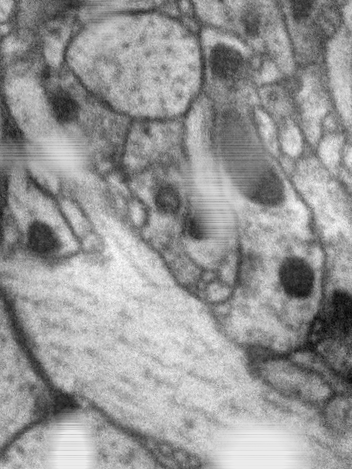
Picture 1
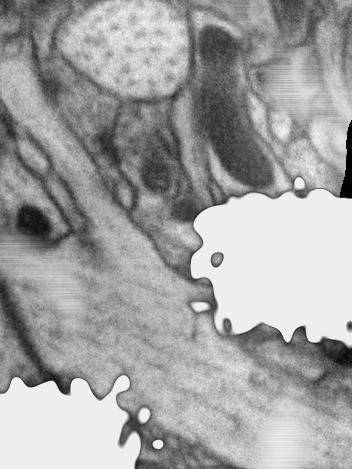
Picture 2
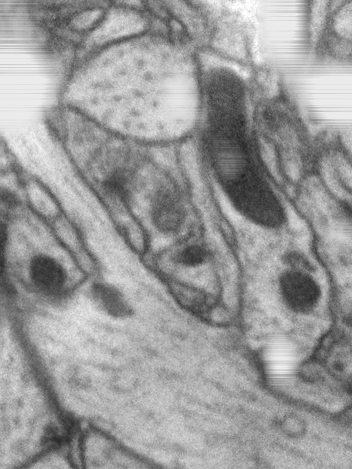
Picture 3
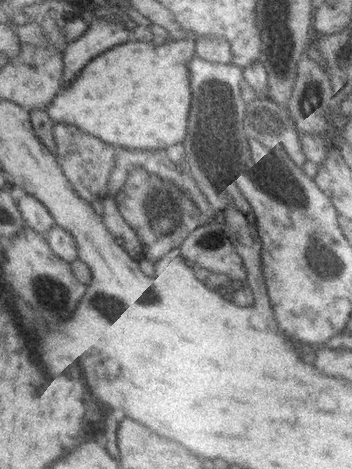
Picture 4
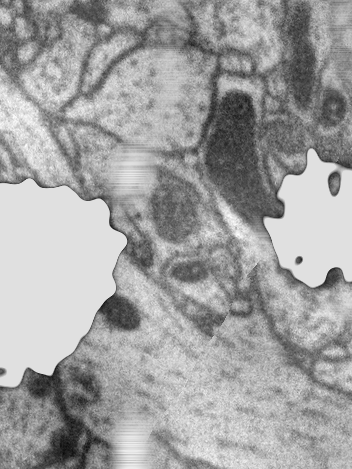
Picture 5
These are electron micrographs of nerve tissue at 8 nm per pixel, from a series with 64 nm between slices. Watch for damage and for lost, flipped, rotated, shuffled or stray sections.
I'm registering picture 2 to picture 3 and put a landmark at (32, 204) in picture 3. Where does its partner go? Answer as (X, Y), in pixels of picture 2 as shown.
(21, 156)

